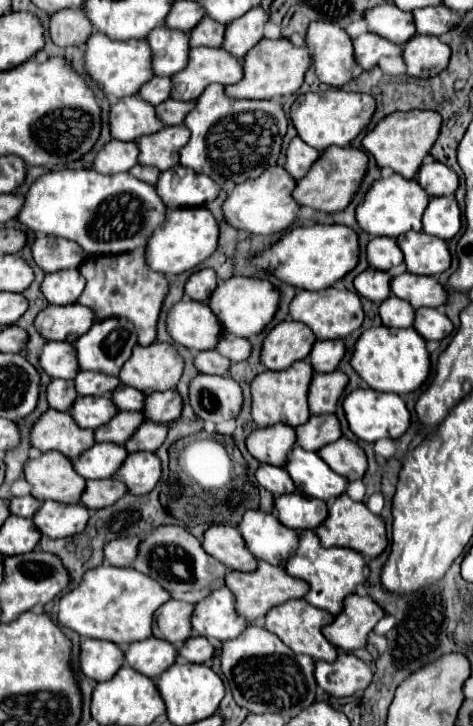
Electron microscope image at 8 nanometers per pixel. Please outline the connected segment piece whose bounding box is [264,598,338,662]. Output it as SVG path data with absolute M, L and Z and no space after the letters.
M300 598L300 600L288 600L288 602L282 602L282 604L274 606L274 608L266 614L266 618L264 618L264 626L266 626L272 634L280 636L282 642L284 642L286 646L290 646L296 654L300 652L300 654L312 656L312 658L316 658L316 660L332 662L332 660L336 660L338 652L336 652L336 648L334 648L334 646L322 636L322 632L320 632L320 628L322 628L324 624L328 624L328 622L332 622L332 614L330 614L330 612L320 610L320 608L308 604L308 602L302 600L302 598Z

